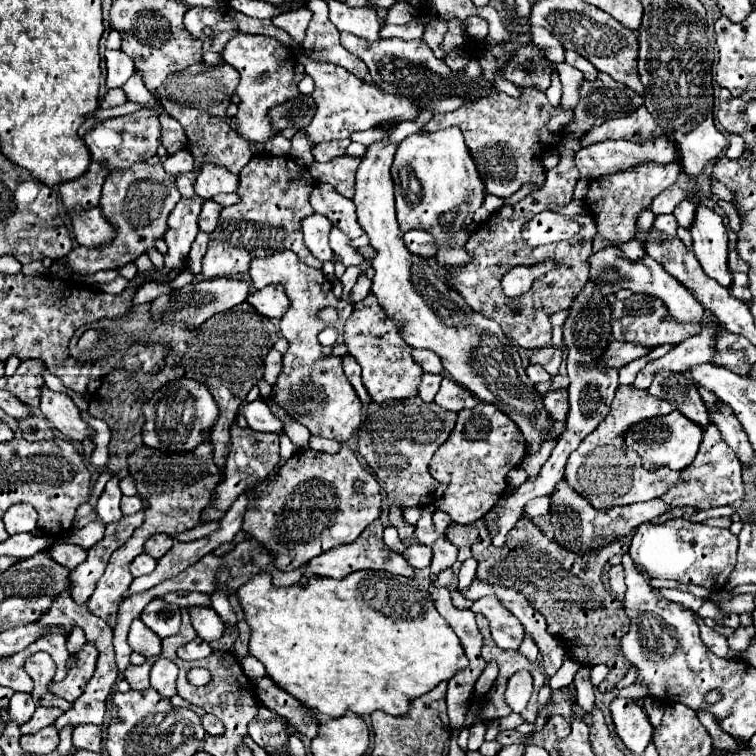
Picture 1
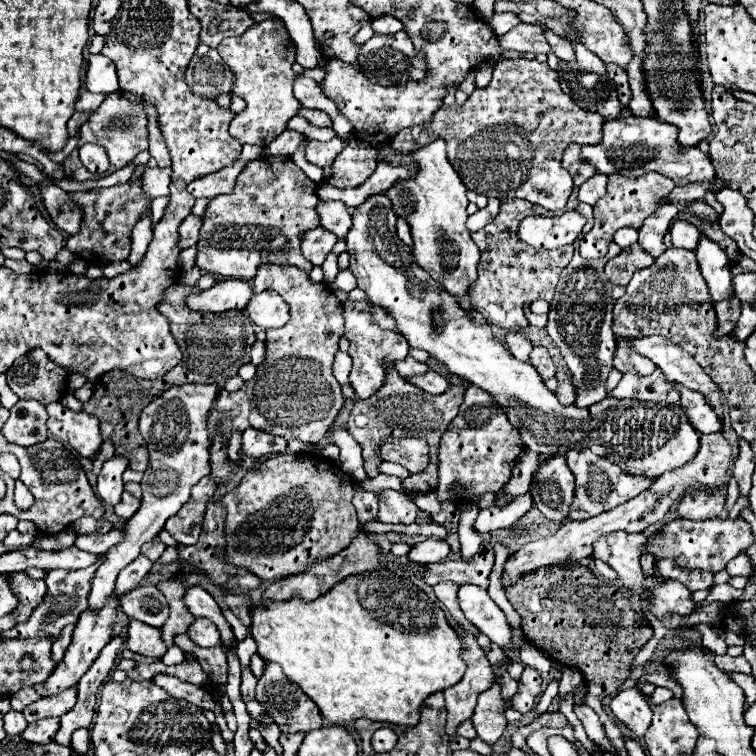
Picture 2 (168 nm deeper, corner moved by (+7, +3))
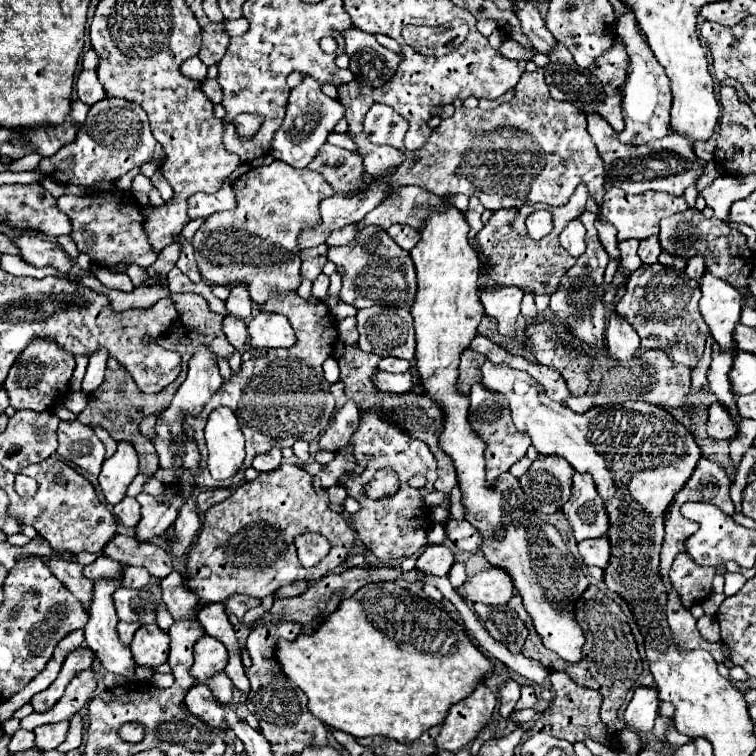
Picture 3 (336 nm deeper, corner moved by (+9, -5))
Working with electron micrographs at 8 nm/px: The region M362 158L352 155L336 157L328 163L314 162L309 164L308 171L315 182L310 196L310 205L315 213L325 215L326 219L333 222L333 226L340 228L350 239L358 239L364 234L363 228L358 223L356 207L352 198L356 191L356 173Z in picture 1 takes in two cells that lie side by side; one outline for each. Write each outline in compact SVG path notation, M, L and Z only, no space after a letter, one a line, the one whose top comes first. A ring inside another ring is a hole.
M346 154L328 163L311 163L308 171L316 184L328 184L335 187L340 195L352 199L356 191L356 173L361 160L360 157Z
M314 184L310 196L310 205L315 213L325 215L333 222L333 226L340 228L350 239L358 239L364 234L358 223L356 207L352 199L340 195L328 184Z

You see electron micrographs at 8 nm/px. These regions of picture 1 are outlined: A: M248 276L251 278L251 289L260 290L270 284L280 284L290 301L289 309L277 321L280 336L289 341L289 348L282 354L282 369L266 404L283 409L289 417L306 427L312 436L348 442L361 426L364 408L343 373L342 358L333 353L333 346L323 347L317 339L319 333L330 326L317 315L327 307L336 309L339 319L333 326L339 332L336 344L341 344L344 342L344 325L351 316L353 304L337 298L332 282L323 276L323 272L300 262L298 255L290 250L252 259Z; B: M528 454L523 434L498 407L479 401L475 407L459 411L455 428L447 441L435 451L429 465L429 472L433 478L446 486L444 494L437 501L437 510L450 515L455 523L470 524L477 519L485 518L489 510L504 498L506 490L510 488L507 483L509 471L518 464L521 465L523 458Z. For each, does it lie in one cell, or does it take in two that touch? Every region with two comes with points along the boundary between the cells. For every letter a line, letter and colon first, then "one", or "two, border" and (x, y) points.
A: one
B: one

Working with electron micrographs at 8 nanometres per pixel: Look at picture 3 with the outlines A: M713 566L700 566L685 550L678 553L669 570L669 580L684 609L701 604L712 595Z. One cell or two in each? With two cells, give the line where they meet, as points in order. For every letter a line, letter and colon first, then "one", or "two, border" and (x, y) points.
A: one

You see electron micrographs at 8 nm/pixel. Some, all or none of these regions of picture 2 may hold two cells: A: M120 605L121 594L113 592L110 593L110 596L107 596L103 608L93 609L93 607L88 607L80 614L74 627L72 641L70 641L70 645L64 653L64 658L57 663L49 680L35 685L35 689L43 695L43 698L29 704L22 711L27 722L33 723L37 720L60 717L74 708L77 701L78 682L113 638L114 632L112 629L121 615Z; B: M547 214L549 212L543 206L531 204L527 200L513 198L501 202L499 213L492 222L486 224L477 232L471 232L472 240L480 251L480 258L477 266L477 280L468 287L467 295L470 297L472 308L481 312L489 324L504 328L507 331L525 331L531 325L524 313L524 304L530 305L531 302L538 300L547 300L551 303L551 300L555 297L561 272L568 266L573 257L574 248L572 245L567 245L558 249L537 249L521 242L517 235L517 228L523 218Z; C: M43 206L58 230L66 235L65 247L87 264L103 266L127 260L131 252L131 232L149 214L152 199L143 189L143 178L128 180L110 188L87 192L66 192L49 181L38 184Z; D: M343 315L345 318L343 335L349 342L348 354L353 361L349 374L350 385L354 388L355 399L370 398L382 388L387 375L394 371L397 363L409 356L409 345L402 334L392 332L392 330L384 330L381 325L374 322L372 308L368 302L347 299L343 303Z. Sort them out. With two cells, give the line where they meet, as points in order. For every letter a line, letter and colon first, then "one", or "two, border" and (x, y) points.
A: two, border (76, 687), (69, 687), (59, 693), (43, 697)
B: one
C: two, border (69, 193), (68, 195), (82, 209), (82, 219), (79, 230), (66, 236)
D: one

